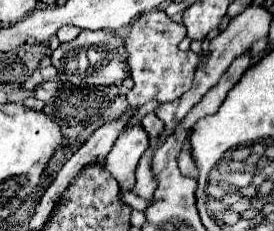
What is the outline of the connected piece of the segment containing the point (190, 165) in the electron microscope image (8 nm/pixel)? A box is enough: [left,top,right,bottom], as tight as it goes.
[178,142,198,178]

